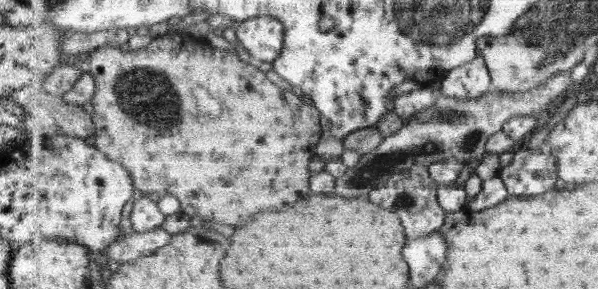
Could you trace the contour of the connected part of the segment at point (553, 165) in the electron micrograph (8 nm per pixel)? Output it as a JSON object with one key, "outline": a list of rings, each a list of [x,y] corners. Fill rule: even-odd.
{"outline":[[[528,148],[514,153],[511,163],[502,168],[499,177],[511,196],[538,196],[554,191],[559,179],[559,161],[549,153],[532,153]]]}

